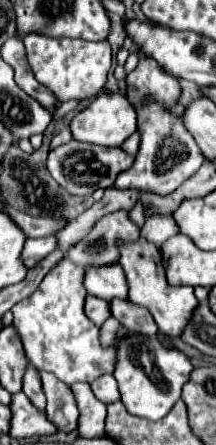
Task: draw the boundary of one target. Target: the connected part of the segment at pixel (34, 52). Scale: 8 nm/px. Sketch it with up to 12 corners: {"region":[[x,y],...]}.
{"region":[[23,40],[35,78],[59,102],[95,98],[109,42]]}

